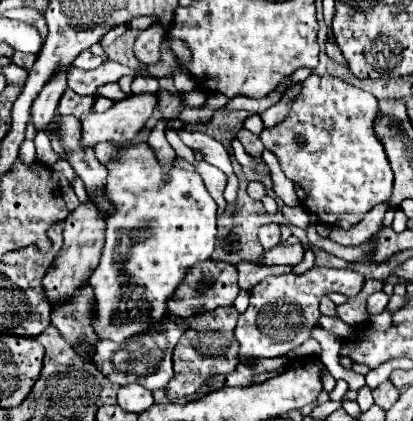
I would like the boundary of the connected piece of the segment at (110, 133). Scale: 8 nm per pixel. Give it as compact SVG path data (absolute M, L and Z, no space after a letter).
M131 95L115 103L109 111L89 113L81 119L81 145L83 149L95 147L103 141L129 143L143 129L157 105L157 95Z

